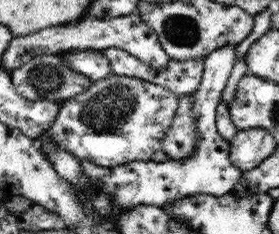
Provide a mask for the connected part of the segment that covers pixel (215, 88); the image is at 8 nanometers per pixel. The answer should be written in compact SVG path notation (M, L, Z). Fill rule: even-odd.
M226 44L223 48L218 48L215 52L208 54L206 59L203 59L203 76L200 86L193 96L192 103L193 120L197 124L197 134L199 134L196 150L192 152L192 155L188 155L185 159L170 159L166 162L151 160L132 161L120 164L120 166L114 168L98 166L89 160L81 161L81 172L91 180L92 187L97 188L103 194L107 194L107 198L111 202L111 204L108 204L108 207L111 207L111 214L113 216L121 216L124 212L131 211L132 208L140 207L141 205L156 206L164 209L164 206L170 206L176 200L191 199L192 196L224 196L224 194L229 194L234 188L237 180L240 180L240 176L243 175L243 171L234 167L229 159L231 144L218 133L218 128L216 127L216 108L218 108L218 104L222 100L224 86L226 86L228 78L230 78L236 60L235 48L230 44Z

